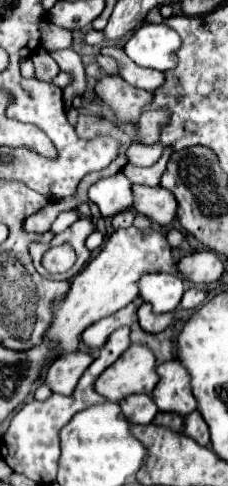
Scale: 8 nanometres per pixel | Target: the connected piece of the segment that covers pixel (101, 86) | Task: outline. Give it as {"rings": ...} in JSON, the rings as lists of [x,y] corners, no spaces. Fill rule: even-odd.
{"rings":[[[113,75],[99,79],[95,91],[99,99],[103,99],[123,121],[133,121],[133,123],[137,123],[141,107],[147,105],[147,101],[151,101],[151,91],[131,87],[129,83]]]}

